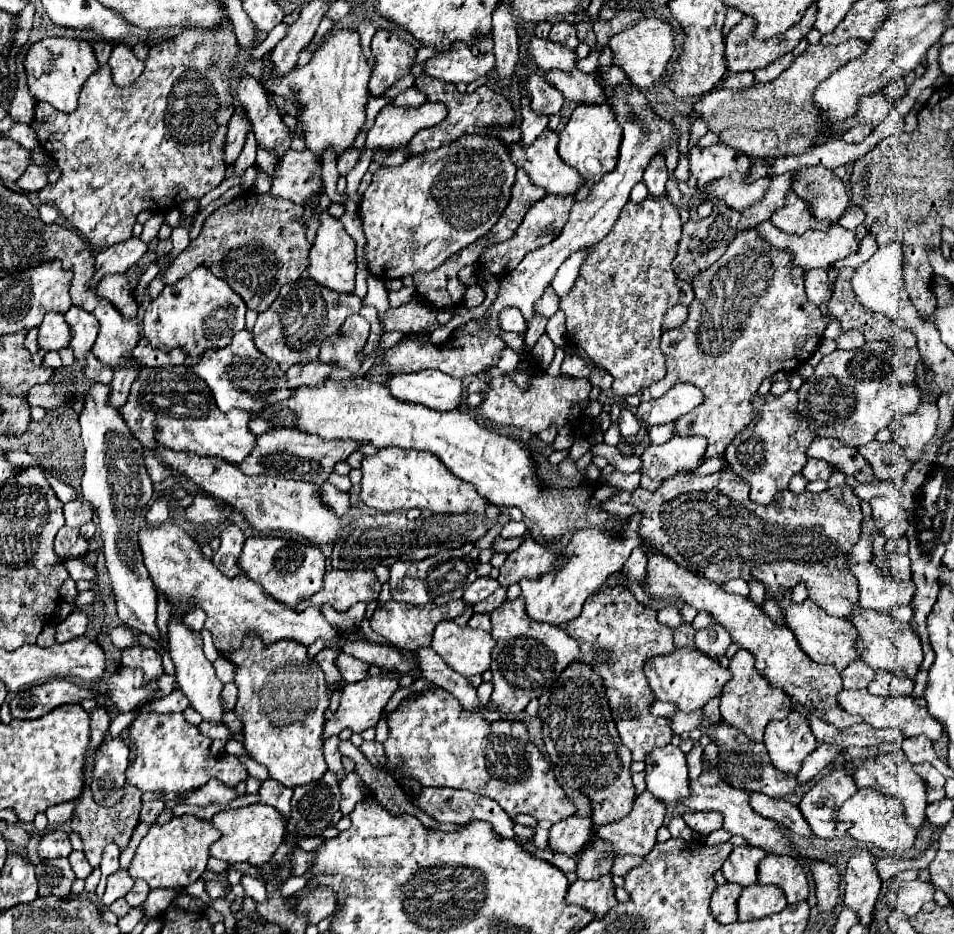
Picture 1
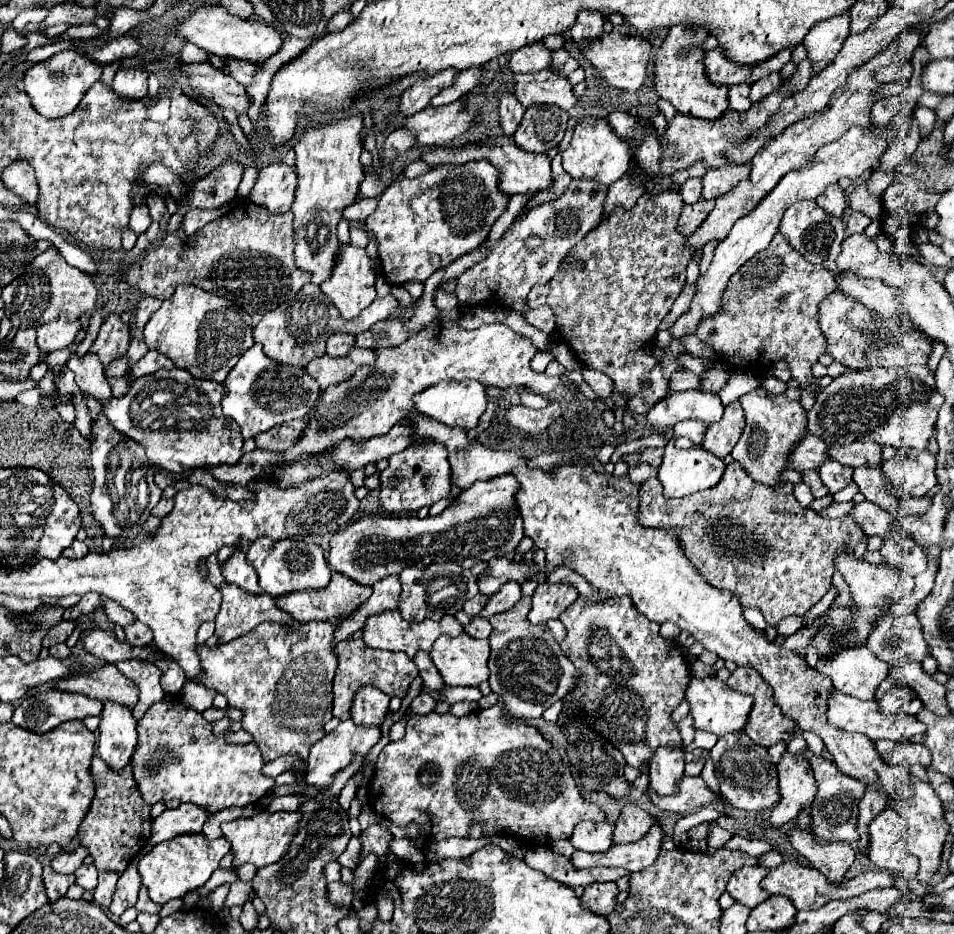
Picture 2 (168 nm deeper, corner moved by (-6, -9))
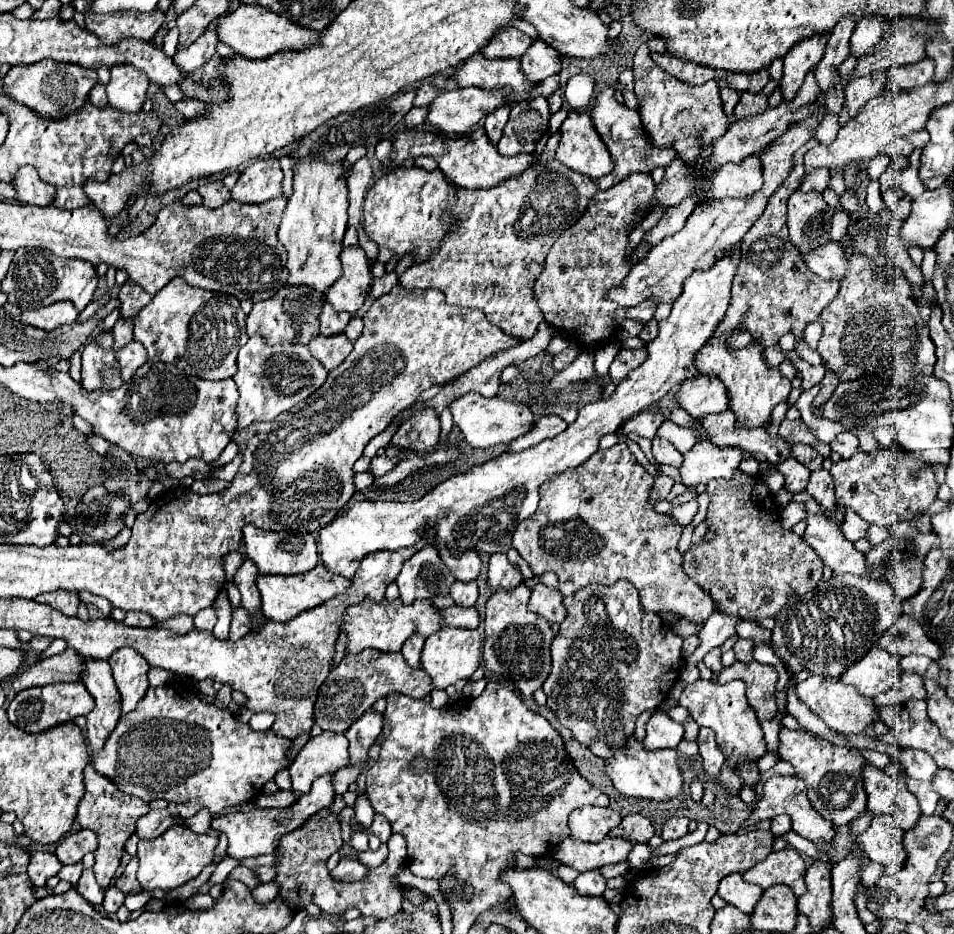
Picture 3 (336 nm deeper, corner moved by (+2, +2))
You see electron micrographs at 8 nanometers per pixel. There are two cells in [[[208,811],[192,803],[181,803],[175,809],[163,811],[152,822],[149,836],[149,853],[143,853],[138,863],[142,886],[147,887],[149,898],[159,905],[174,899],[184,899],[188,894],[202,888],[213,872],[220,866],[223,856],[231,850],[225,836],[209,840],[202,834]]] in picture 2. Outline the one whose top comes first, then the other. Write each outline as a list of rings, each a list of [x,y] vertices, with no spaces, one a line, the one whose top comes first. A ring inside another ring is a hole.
[[[181,803],[175,809],[167,809],[153,820],[149,845],[167,842],[179,835],[202,833],[202,828],[208,818],[208,811],[192,803]]]
[[[202,833],[179,835],[175,839],[149,847],[151,851],[141,855],[138,873],[142,886],[147,887],[149,898],[159,905],[174,899],[184,899],[188,894],[202,888],[213,872],[220,866],[223,856],[231,850],[225,836],[215,840],[205,838]]]

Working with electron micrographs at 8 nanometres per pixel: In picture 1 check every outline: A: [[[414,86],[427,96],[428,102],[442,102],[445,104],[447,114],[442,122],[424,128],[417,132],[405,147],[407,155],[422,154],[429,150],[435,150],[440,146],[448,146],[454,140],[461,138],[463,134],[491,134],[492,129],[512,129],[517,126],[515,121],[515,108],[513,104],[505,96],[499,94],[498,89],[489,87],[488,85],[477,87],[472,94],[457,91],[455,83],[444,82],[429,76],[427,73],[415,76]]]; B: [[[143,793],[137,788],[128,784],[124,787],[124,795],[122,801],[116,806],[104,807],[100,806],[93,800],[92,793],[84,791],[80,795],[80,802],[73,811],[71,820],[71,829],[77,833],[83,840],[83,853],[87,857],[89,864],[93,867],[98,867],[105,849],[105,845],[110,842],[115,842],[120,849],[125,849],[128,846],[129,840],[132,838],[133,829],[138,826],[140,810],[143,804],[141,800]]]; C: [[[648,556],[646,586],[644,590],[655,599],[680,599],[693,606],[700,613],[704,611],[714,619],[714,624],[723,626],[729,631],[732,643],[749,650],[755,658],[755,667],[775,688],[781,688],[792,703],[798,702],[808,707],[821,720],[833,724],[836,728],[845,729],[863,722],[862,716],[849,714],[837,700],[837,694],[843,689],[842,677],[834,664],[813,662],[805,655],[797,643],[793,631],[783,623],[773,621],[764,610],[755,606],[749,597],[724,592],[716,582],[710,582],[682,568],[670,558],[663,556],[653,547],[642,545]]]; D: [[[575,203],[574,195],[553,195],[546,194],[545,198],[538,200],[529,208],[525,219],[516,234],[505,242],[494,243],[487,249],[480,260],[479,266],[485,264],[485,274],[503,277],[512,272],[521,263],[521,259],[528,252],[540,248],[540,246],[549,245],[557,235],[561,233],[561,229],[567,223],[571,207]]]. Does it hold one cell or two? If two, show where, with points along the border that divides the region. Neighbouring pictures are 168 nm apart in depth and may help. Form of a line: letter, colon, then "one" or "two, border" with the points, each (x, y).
A: one
B: one
C: one
D: one

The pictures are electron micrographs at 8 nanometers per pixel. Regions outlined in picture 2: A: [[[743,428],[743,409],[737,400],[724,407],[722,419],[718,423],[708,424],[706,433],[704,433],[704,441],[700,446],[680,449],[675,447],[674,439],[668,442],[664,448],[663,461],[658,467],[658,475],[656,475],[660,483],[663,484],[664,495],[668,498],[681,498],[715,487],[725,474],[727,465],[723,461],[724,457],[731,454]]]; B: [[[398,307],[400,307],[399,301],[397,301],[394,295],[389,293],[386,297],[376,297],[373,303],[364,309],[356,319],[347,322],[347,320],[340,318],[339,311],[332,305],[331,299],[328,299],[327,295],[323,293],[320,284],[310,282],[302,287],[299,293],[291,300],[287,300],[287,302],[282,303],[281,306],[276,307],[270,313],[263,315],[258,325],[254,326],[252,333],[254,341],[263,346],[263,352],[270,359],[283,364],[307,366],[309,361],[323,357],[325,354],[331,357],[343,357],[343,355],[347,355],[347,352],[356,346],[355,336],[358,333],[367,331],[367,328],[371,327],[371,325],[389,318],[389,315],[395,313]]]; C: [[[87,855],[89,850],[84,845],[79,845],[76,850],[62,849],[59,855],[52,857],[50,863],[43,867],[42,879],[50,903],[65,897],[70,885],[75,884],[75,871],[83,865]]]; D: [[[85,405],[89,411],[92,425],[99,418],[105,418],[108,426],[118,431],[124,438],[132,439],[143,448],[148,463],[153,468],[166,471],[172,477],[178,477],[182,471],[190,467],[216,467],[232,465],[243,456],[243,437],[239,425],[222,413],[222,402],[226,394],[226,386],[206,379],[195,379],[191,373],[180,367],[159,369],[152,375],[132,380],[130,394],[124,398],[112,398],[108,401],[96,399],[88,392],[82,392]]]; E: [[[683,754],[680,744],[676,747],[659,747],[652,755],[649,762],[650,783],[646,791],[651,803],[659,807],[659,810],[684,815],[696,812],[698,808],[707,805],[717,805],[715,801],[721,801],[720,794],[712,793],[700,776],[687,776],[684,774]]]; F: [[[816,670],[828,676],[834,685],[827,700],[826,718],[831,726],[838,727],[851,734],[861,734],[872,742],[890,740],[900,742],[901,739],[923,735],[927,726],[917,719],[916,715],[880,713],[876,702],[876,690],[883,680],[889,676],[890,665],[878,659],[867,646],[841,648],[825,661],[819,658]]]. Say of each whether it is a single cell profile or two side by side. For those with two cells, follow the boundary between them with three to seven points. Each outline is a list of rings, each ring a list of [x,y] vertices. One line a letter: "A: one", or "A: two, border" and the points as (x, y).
A: two, border (700, 445), (712, 453), (723, 459)
B: two, border (355, 335), (351, 331), (334, 332), (325, 341), (326, 353)
C: two, border (49, 863), (59, 872), (73, 874)
D: one
E: two, border (683, 773), (678, 779), (676, 783), (677, 789), (673, 793), (659, 794), (649, 786)
F: two, border (834, 690), (851, 694), (862, 700), (875, 700)

